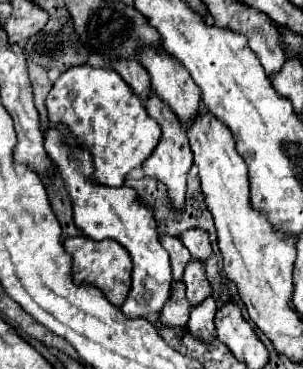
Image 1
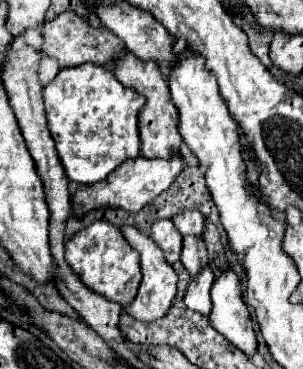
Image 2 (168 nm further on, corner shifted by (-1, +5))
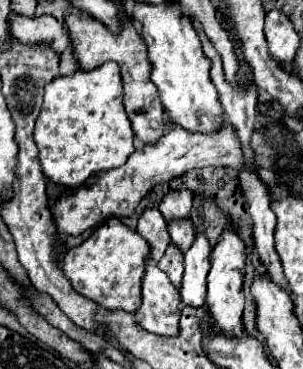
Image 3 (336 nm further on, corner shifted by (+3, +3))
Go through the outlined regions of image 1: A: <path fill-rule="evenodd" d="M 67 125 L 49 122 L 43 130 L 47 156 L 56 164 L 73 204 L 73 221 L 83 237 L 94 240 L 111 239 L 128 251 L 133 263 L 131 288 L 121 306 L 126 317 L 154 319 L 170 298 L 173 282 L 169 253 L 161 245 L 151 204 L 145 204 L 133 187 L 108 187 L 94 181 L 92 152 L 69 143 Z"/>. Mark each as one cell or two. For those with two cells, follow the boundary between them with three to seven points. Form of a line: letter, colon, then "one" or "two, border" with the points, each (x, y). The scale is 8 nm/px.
A: one

